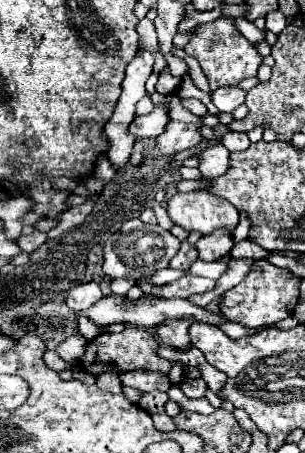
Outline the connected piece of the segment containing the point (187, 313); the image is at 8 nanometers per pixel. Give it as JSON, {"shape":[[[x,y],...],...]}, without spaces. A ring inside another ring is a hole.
{"shape":[[[102,296],[90,310],[82,312],[84,316],[88,316],[98,328],[110,326],[110,324],[124,324],[124,326],[140,326],[140,328],[156,328],[166,324],[168,320],[194,320],[200,324],[212,324],[212,326],[220,326],[224,322],[228,322],[226,318],[222,318],[222,314],[212,314],[188,300],[164,300],[164,298],[138,298],[138,300],[130,300],[126,296]]]}

